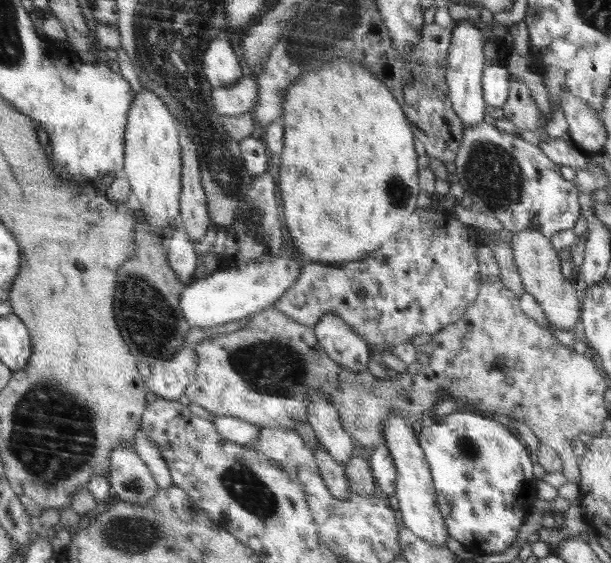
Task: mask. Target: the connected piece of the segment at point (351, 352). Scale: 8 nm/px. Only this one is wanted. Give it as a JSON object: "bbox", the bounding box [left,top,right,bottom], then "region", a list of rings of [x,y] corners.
{"bbox":[314,313,371,371],"region":[[[334,313],[324,315],[314,327],[318,342],[330,358],[351,371],[367,370],[371,349],[366,340],[353,330],[345,320]]]}

